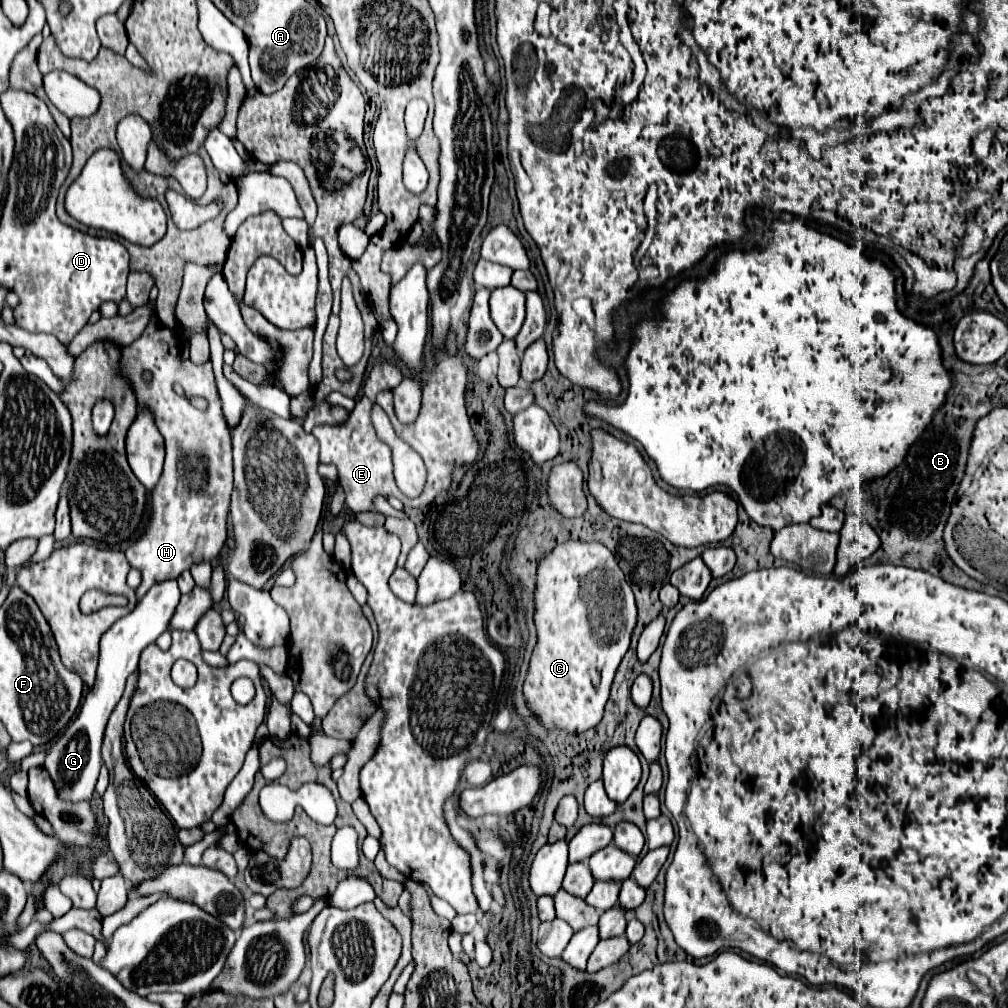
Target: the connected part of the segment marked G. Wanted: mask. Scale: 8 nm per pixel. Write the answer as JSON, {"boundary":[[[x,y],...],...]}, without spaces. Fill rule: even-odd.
{"boundary":[[[164,581],[152,587],[144,599],[122,619],[118,619],[100,639],[100,659],[98,659],[98,673],[96,673],[96,683],[88,691],[78,717],[66,727],[62,737],[46,749],[46,761],[44,769],[50,773],[58,797],[64,801],[90,801],[98,773],[102,767],[102,755],[100,755],[100,745],[104,737],[104,729],[108,723],[108,717],[116,703],[120,701],[120,695],[124,693],[126,679],[132,671],[138,669],[138,659],[140,653],[146,645],[154,643],[160,633],[168,629],[168,619],[172,619],[172,611],[176,611],[176,603],[180,601],[180,591],[178,583]]]}

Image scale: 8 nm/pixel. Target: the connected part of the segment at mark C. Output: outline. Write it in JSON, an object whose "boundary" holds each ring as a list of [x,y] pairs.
{"boundary":[[[564,541],[540,559],[534,589],[534,625],[538,641],[532,649],[522,695],[528,709],[538,715],[540,723],[548,731],[564,729],[580,735],[600,723],[616,669],[630,647],[636,617],[638,611],[632,587],[626,583],[624,573],[606,545],[598,541]]]}

